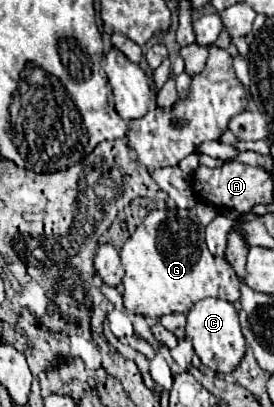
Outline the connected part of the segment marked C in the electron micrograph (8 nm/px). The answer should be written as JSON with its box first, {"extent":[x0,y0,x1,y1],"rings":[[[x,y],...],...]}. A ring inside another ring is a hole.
{"extent":[187,299,247,373],"rings":[[[201,299],[187,313],[187,337],[191,337],[193,349],[199,355],[201,363],[217,373],[231,373],[241,363],[247,343],[241,333],[239,317],[235,307],[225,299]]]}

